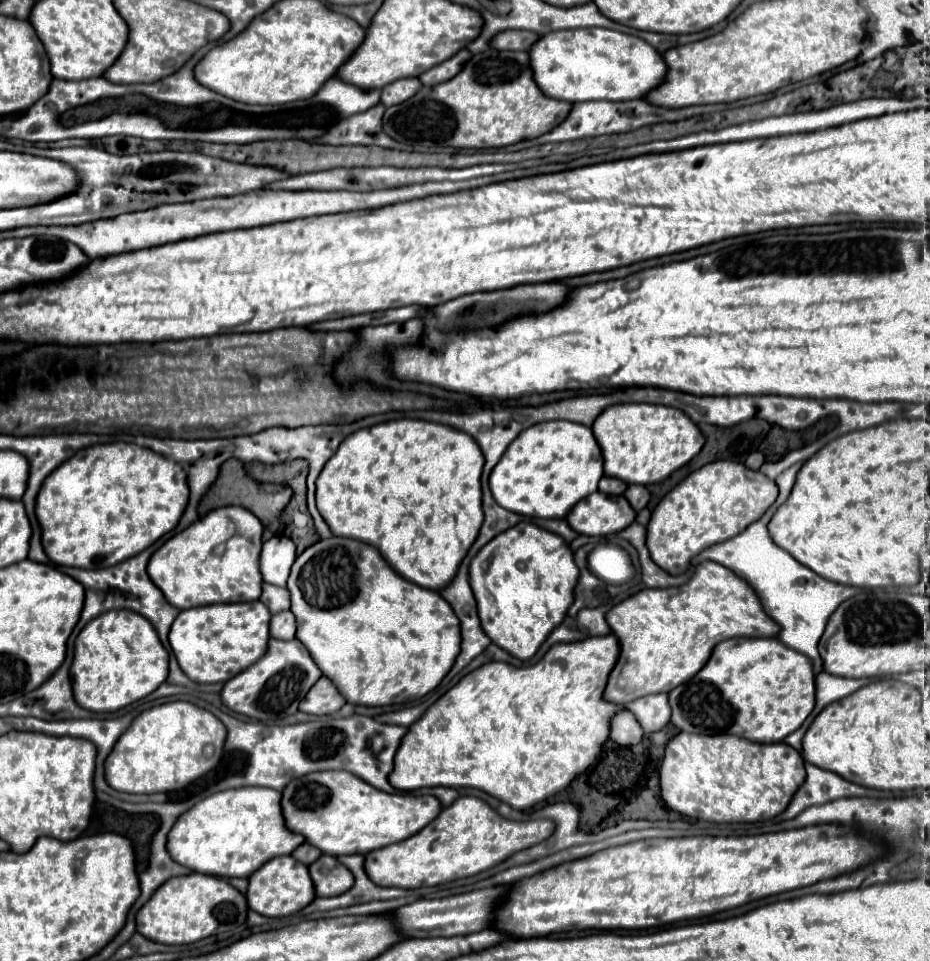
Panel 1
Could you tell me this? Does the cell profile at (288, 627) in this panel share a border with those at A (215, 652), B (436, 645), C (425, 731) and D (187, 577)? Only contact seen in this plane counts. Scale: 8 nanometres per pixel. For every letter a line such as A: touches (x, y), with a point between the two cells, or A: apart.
A: touches (270, 625)
B: touches (295, 622)
C: apart
D: apart

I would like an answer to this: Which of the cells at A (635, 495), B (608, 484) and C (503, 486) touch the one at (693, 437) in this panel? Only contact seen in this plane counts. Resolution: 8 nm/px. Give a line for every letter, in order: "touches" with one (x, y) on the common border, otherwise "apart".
A: touches (638, 483)
B: touches (617, 478)
C: touches (599, 448)

